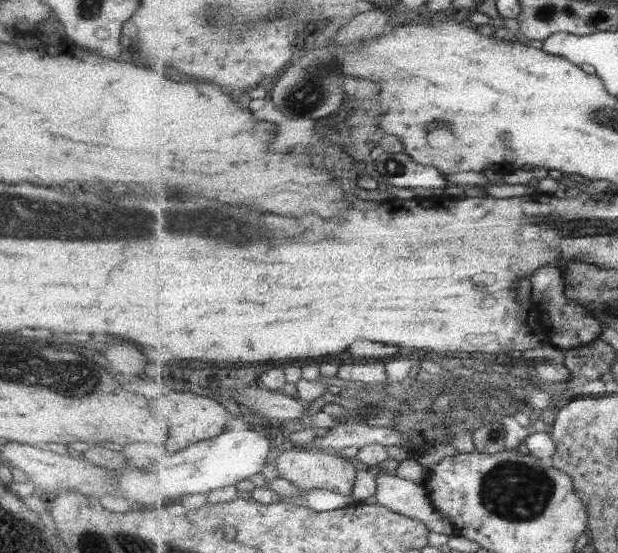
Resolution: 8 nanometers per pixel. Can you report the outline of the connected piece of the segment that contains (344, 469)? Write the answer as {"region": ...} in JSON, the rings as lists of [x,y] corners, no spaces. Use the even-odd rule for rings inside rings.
{"region":[[[286,446],[276,452],[273,461],[280,477],[290,480],[301,490],[315,490],[319,488],[332,490],[345,496],[354,494],[354,486],[359,470],[353,466],[351,460],[339,457],[339,455],[334,454],[332,451],[317,450],[310,446],[304,451],[297,450]]]}

